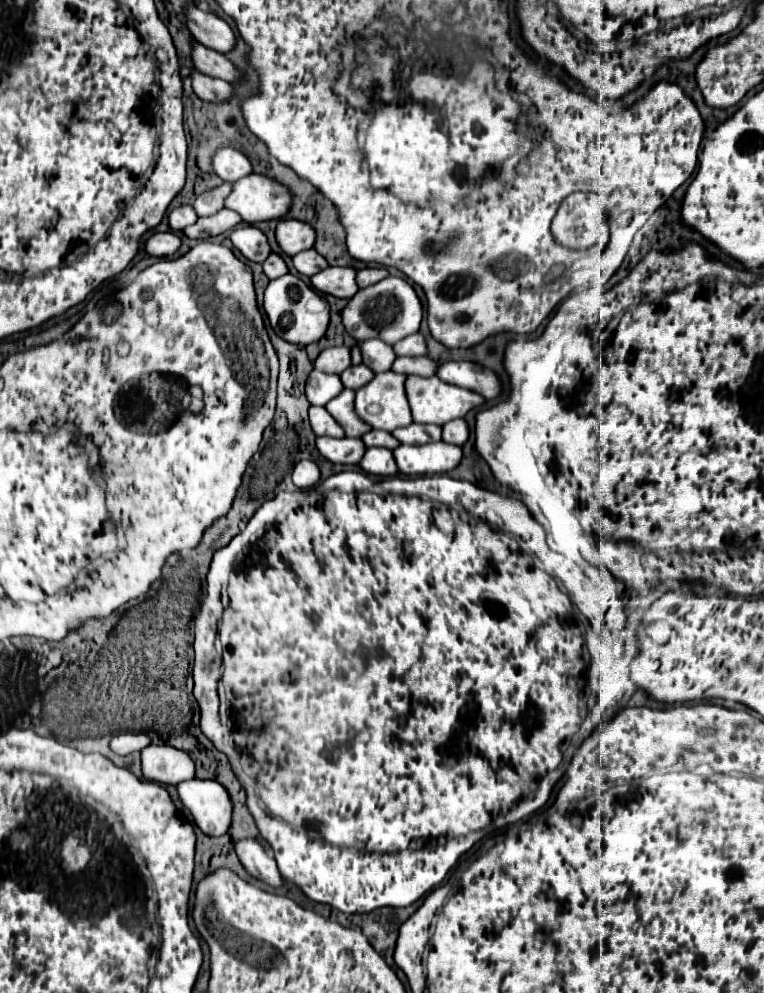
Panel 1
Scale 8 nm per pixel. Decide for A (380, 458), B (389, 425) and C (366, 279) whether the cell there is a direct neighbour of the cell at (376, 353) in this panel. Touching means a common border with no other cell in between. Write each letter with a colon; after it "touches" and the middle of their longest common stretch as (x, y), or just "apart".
A: apart
B: touches (383, 371)
C: apart

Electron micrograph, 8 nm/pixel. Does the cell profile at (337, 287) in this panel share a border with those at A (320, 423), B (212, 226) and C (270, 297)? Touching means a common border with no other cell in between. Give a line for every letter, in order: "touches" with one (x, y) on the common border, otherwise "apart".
A: apart
B: apart
C: touches (318, 291)

